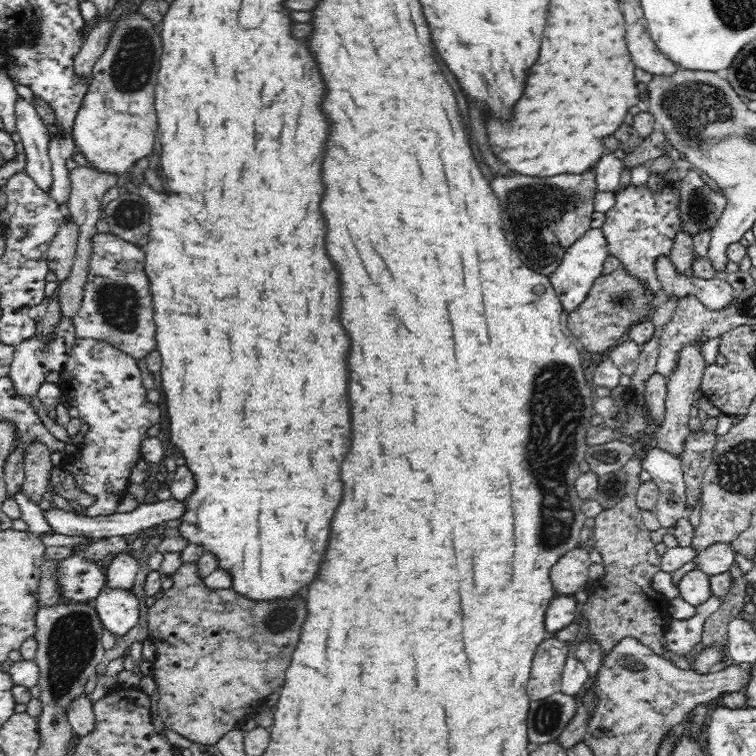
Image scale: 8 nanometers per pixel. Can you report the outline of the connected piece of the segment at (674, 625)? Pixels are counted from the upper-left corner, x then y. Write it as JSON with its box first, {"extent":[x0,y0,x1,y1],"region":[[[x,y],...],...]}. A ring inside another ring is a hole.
{"extent":[665,595,722,656],"region":[[[712,595],[704,604],[696,606],[698,612],[686,620],[670,619],[665,631],[667,648],[676,655],[692,656],[701,644],[704,621],[722,604],[722,598]]]}

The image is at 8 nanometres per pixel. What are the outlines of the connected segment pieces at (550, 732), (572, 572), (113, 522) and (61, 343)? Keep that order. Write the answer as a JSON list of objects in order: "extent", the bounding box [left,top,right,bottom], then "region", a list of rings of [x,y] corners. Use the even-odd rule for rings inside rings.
[{"extent":[527,692,576,747],"region":[[[562,692],[554,693],[544,700],[529,701],[529,714],[527,717],[527,733],[532,747],[556,741],[572,716],[576,714],[576,698]]]},{"extent":[550,546,590,596],"region":[[[578,546],[574,550],[570,550],[568,554],[560,556],[558,564],[552,568],[552,574],[550,574],[550,580],[552,580],[552,586],[554,586],[556,595],[573,596],[576,592],[583,588],[585,583],[590,583],[588,577],[588,568],[590,568],[589,549]]]},{"extent":[44,498,186,539],"region":[[[174,498],[158,501],[155,503],[142,503],[131,512],[114,513],[108,516],[89,517],[86,515],[78,515],[72,511],[64,511],[58,508],[49,508],[44,510],[44,517],[51,525],[55,533],[64,534],[66,536],[84,536],[94,537],[98,539],[110,538],[112,536],[120,536],[128,538],[130,534],[140,533],[144,528],[152,528],[176,518],[182,518],[186,510],[186,500],[176,500]]]},{"extent":[7,316,75,402],"region":[[[61,316],[54,334],[50,334],[50,338],[46,342],[32,336],[32,338],[17,344],[7,374],[12,379],[16,394],[20,394],[20,397],[29,400],[29,402],[33,396],[37,396],[40,385],[45,383],[46,374],[52,371],[62,371],[65,361],[69,359],[72,352],[75,337],[72,318],[63,318]]]}]

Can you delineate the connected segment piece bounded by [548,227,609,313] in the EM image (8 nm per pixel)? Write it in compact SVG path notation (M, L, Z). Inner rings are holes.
M590 227L578 240L574 241L572 246L565 250L560 264L548 277L556 295L559 296L562 308L568 313L583 303L592 283L602 274L602 266L608 255L608 241L601 228Z

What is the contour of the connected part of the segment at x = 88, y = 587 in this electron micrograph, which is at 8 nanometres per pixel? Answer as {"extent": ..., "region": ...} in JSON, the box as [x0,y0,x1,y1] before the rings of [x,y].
{"extent":[56,550,109,603],"region":[[[74,550],[68,558],[58,561],[56,577],[62,589],[62,596],[60,596],[62,603],[68,601],[87,603],[95,599],[100,590],[106,586],[105,568],[109,557],[93,562],[86,560],[77,552],[79,551]]]}

